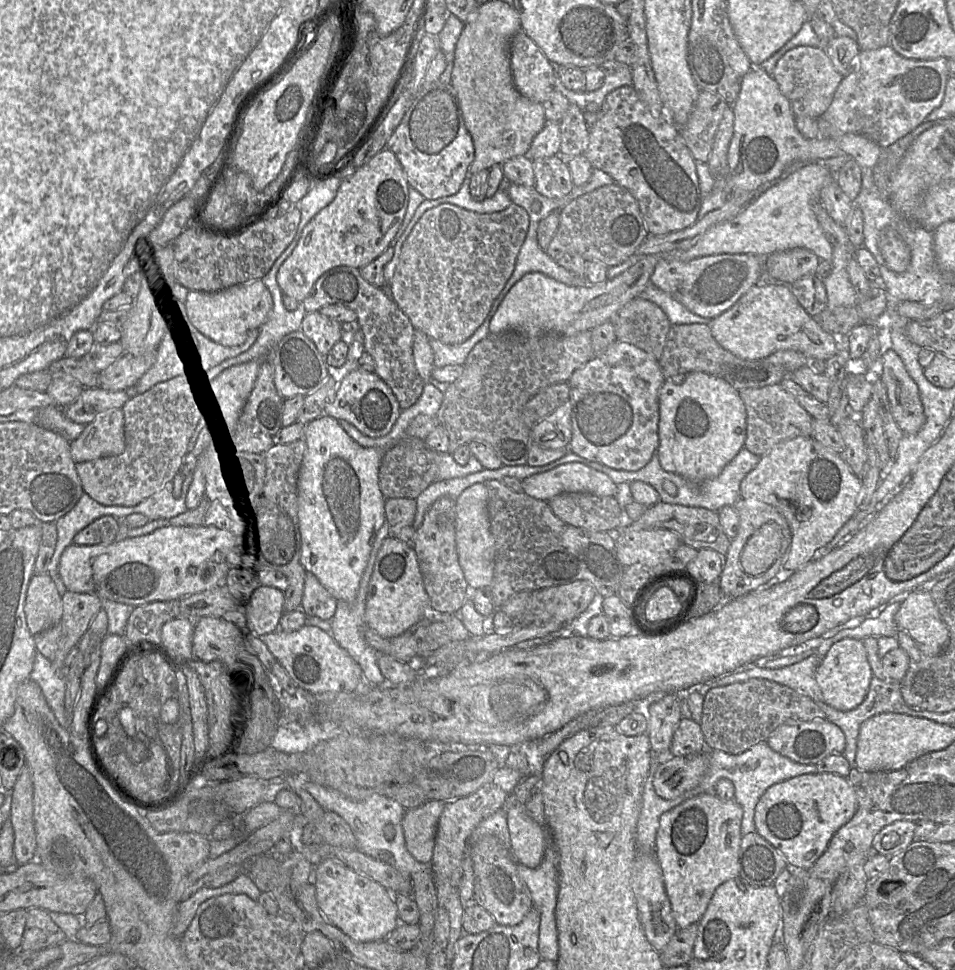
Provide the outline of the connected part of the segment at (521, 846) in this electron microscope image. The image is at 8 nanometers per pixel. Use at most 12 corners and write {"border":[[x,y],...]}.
{"border":[[525,804],[505,810],[514,860],[538,867],[550,843]]}

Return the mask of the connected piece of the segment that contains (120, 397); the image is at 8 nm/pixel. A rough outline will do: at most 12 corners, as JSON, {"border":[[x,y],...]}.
{"border":[[84,388],[60,408],[69,420],[87,425],[100,412],[122,408],[124,390]]}

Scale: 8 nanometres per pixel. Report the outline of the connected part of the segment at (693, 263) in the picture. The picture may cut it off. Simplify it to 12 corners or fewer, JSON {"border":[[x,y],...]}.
{"border":[[662,258],[650,282],[711,320],[762,282],[764,258]]}

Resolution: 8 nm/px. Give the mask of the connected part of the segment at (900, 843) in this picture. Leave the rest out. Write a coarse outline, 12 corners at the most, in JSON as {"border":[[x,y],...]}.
{"border":[[896,821],[873,840],[874,852],[892,858],[915,840],[916,823]]}

